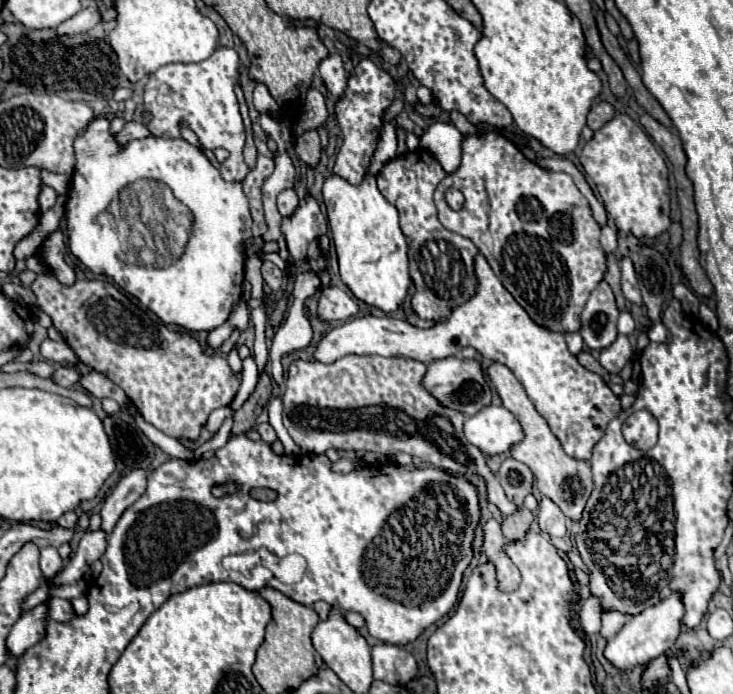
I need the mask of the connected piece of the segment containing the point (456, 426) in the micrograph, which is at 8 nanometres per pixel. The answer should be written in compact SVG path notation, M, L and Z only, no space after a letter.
M345 355L333 363L321 363L321 361L305 361L305 359L297 359L289 365L289 371L285 375L285 383L283 383L283 393L281 393L281 399L283 399L283 425L285 429L289 431L289 435L293 437L293 441L299 445L299 449L303 453L325 453L327 449L341 449L341 451L355 451L355 453L367 453L367 451L375 451L375 453L381 453L381 455L395 455L395 453L409 453L411 457L419 457L423 459L425 463L431 463L433 467L437 469L443 469L451 475L465 475L465 477L471 477L471 475L479 475L485 479L487 483L487 497L491 503L495 503L503 515L507 513L515 513L517 505L507 501L497 477L491 473L491 469L487 467L487 457L485 453L471 445L465 435L463 435L463 423L465 423L465 415L461 411L455 411L455 409L449 409L445 405L441 405L441 401L437 401L425 387L423 387L423 377L425 377L425 371L427 367L421 363L421 361L415 361L415 359L409 359L409 357L379 357L379 355Z

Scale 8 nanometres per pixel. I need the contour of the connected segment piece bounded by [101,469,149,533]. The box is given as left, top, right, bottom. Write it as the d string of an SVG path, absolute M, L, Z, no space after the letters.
M133 469L125 477L121 477L121 481L113 489L113 493L105 499L105 505L101 509L101 517L103 517L101 529L107 529L107 533L111 533L121 513L145 493L147 477L149 473L145 469Z

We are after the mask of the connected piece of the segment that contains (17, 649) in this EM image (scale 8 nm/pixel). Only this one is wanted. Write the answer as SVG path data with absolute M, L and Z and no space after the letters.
M45 603L19 617L7 637L7 655L11 661L21 659L27 649L31 649L37 641L43 639L43 621L47 621Z

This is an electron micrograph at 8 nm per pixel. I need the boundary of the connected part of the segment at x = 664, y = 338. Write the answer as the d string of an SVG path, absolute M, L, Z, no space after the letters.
M655 321L655 323L647 325L647 327L645 327L645 333L647 333L649 341L653 341L653 343L667 343L669 337L671 337L661 321Z

